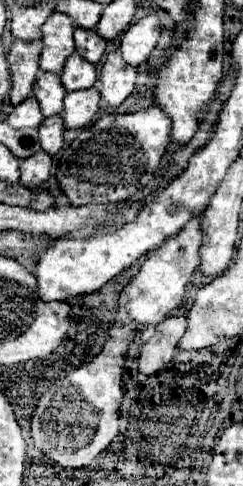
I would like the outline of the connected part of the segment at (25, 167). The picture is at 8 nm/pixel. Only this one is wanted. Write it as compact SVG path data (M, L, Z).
M36 152L20 162L20 184L26 188L40 186L50 176L52 158L46 152Z

